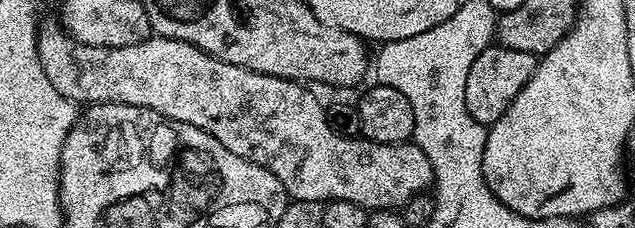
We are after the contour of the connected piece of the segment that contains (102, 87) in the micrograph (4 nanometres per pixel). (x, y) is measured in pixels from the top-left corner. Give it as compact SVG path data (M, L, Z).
M43 20L38 26L38 54L44 67L44 75L52 87L60 91L69 101L85 103L87 106L104 101L128 103L136 107L148 107L180 119L180 123L192 123L208 131L232 155L240 155L276 175L284 183L287 198L295 201L317 201L325 203L344 199L364 207L367 211L376 209L401 210L413 197L425 193L433 186L432 163L424 151L413 143L376 143L365 137L347 137L330 126L323 102L314 98L313 88L289 81L286 77L273 77L233 65L205 53L192 43L151 35L145 41L124 47L85 45L71 37L57 20Z

